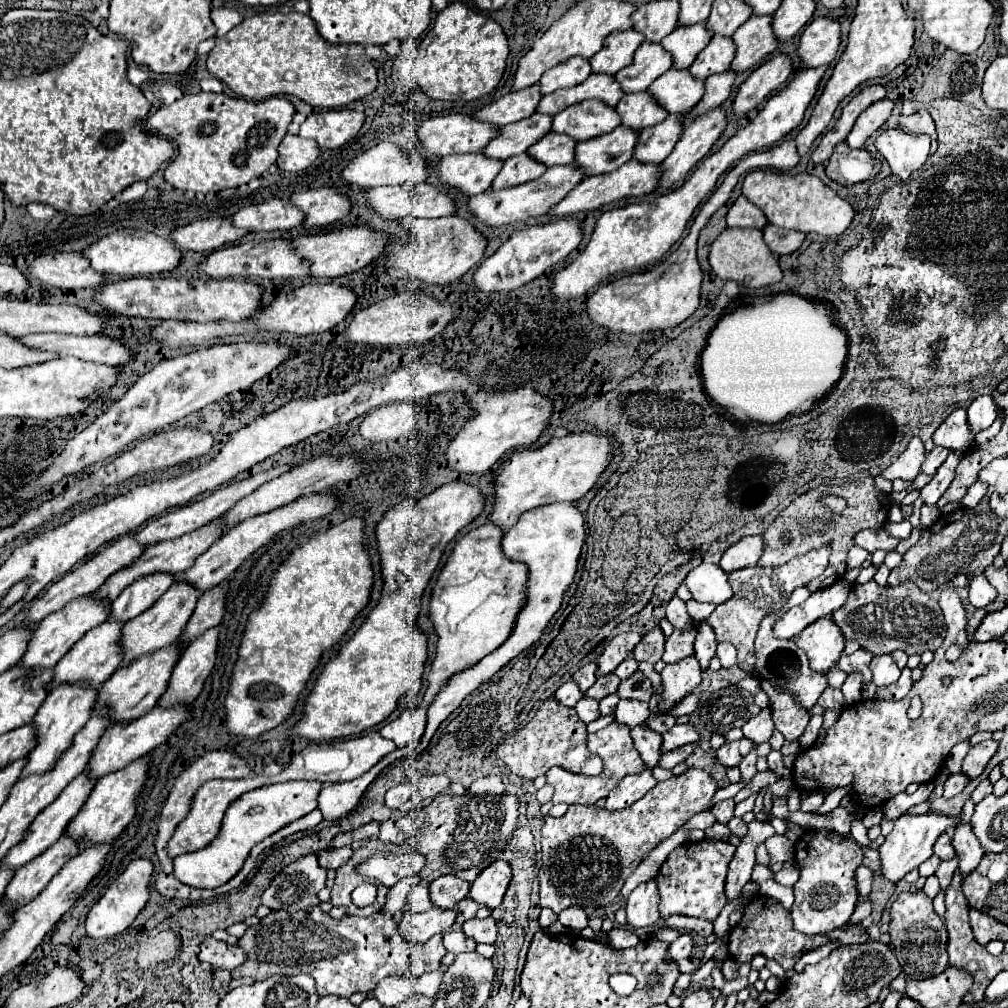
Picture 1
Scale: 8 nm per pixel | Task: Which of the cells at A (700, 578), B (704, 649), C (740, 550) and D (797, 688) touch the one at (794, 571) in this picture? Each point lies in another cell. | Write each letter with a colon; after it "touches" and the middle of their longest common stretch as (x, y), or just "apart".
A: touches (730, 588)
B: touches (713, 630)
C: touches (743, 567)
D: touches (762, 619)

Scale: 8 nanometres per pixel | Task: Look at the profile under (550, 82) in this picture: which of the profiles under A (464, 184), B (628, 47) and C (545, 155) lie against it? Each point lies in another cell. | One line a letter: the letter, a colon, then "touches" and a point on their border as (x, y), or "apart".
A: apart
B: touches (590, 66)
C: apart

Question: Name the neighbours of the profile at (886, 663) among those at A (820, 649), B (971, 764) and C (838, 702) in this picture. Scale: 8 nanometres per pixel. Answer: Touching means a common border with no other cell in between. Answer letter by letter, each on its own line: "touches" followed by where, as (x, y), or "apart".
A: apart
B: apart
C: apart

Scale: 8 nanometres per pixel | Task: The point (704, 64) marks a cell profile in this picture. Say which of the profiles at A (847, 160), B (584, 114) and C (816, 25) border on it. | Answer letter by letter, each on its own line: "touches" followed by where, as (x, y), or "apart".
A: apart
B: apart
C: apart

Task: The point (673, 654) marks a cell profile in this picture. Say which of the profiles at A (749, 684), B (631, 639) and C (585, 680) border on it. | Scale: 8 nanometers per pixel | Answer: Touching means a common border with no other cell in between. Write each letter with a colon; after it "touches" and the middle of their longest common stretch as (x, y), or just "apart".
A: apart
B: apart
C: apart

